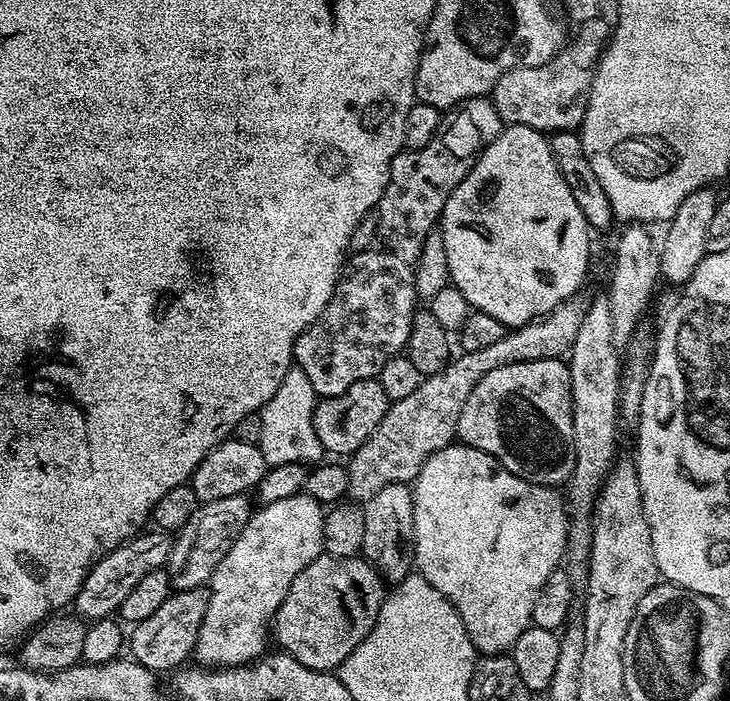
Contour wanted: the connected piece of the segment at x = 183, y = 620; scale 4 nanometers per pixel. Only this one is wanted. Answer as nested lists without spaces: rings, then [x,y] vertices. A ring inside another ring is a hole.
[[[204,588],[173,591],[171,595],[166,597],[145,620],[138,621],[136,629],[130,632],[131,659],[157,674],[168,671],[171,673],[179,669],[187,661],[184,659],[195,653],[198,630],[202,626],[202,618],[208,605],[208,593]]]

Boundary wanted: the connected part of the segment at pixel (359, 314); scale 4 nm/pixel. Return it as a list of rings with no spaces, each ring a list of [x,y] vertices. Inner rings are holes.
[[[488,96],[466,98],[455,108],[443,113],[438,134],[434,134],[434,138],[426,142],[426,146],[401,150],[392,159],[388,185],[374,209],[377,216],[374,242],[370,243],[368,249],[355,253],[345,263],[330,302],[326,302],[322,314],[318,314],[318,318],[298,337],[294,346],[295,367],[302,369],[306,378],[310,378],[310,386],[314,386],[317,397],[337,396],[350,390],[354,382],[379,377],[382,366],[386,366],[390,358],[405,351],[412,319],[418,311],[414,278],[416,263],[422,254],[422,242],[426,242],[426,234],[430,234],[437,227],[450,194],[458,186],[458,182],[466,178],[484,145],[500,135],[505,127]]]

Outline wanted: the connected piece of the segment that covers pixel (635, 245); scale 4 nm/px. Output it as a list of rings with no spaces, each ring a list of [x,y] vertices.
[[[628,226],[620,236],[620,241],[616,244],[616,261],[612,264],[612,285],[608,288],[606,299],[610,306],[610,314],[614,322],[614,335],[617,341],[624,342],[624,339],[635,337],[640,324],[640,319],[644,316],[644,311],[648,308],[648,303],[652,300],[652,295],[656,292],[656,280],[661,279],[660,274],[660,249],[657,241],[652,241],[652,236],[647,227]]]

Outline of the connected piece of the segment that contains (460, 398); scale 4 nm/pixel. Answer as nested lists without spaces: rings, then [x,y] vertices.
[[[577,294],[539,320],[531,320],[520,328],[505,331],[500,341],[483,350],[461,351],[460,357],[457,355],[449,359],[448,365],[438,374],[423,377],[414,394],[391,401],[382,422],[378,422],[378,430],[374,430],[374,434],[370,434],[370,438],[366,438],[366,442],[362,442],[362,446],[358,446],[358,450],[347,461],[348,496],[353,501],[366,502],[378,490],[382,490],[382,486],[411,485],[427,460],[457,439],[458,420],[466,398],[492,370],[510,366],[511,363],[567,357],[586,318],[589,301],[582,297]]]

